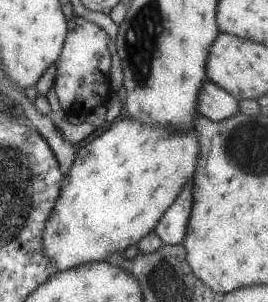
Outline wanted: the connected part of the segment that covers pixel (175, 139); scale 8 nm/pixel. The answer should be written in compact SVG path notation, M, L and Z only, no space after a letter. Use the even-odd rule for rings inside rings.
M120 116L108 127L106 131L94 137L84 147L78 149L74 156L72 167L64 174L61 190L56 198L52 211L48 214L47 220L43 227L42 249L45 258L55 263L57 271L71 268L72 266L79 266L86 262L102 262L106 261L106 257L114 251L125 250L130 245L137 243L147 233L154 229L156 222L160 219L163 211L173 202L173 199L178 195L181 187L191 179L193 176L198 155L203 152L199 147L199 139L196 133L192 130L179 132L178 130L169 130L162 126L156 125L142 125L142 123L134 123L132 119L122 119Z

